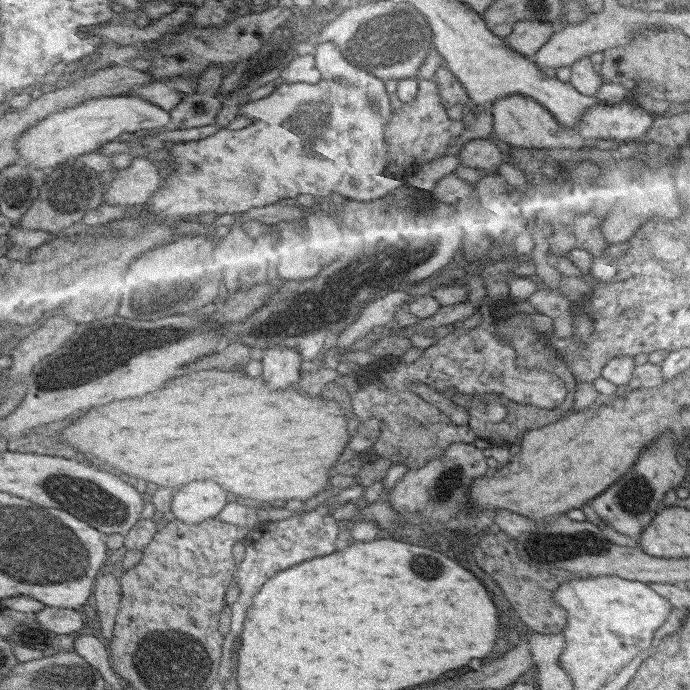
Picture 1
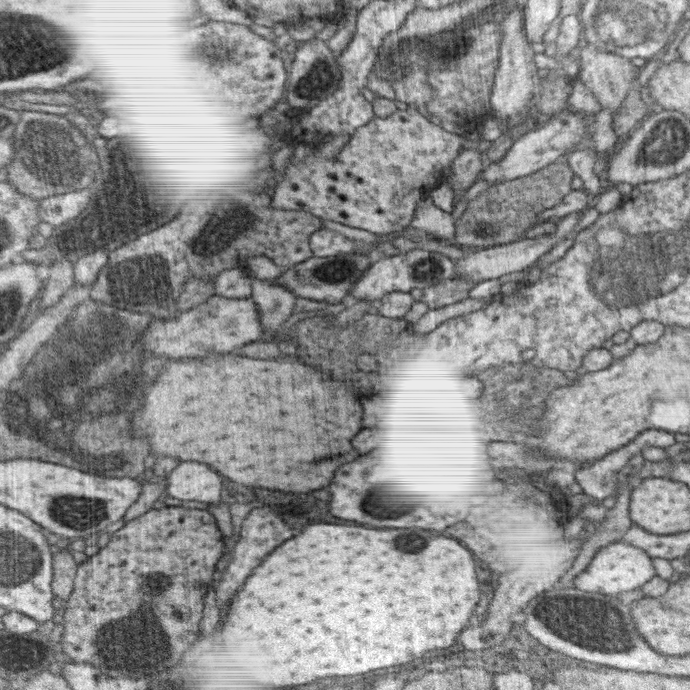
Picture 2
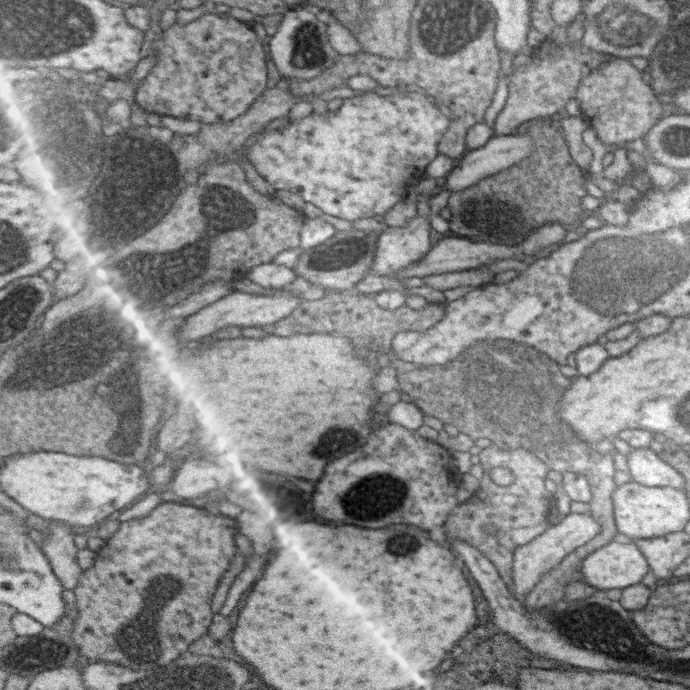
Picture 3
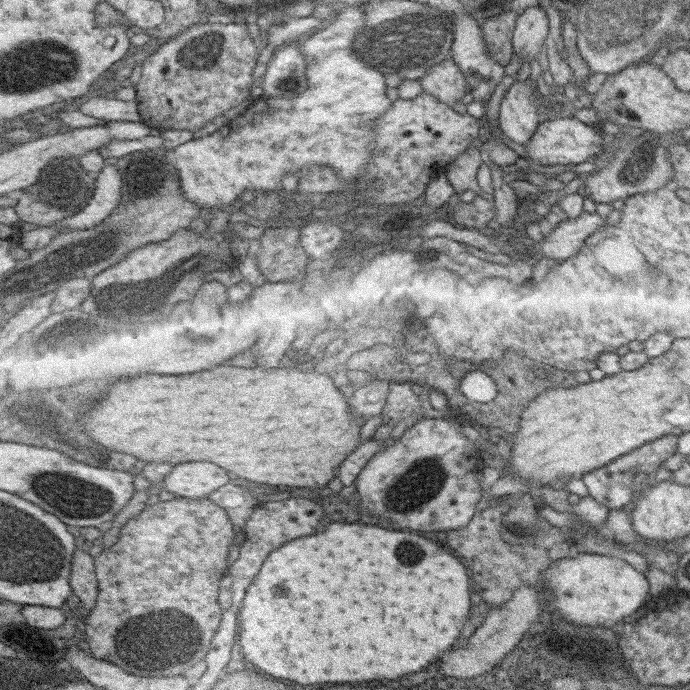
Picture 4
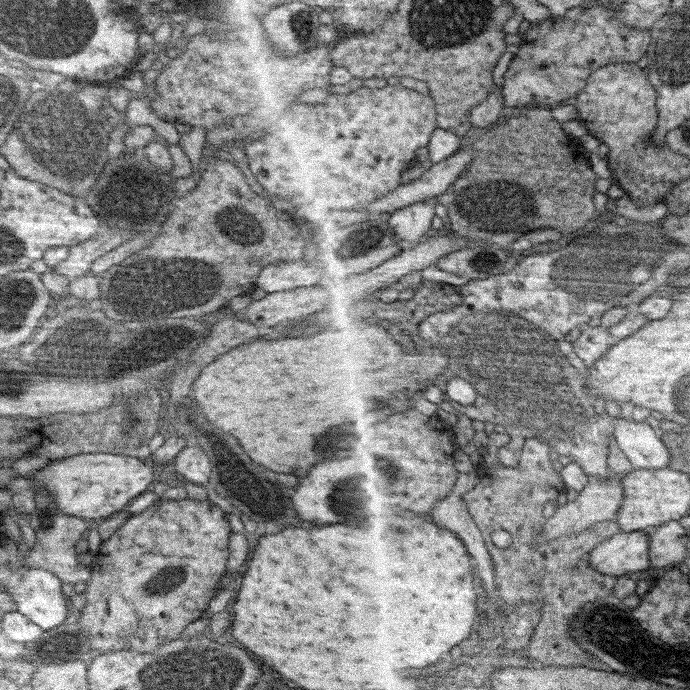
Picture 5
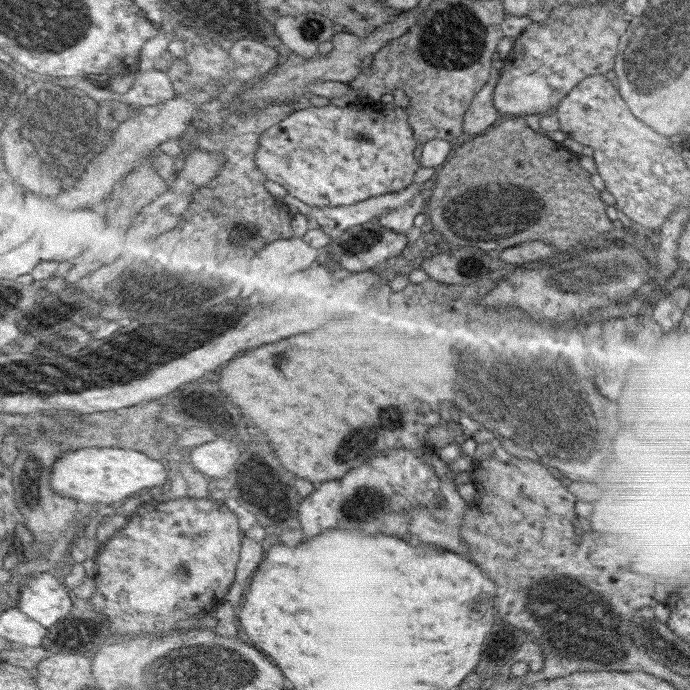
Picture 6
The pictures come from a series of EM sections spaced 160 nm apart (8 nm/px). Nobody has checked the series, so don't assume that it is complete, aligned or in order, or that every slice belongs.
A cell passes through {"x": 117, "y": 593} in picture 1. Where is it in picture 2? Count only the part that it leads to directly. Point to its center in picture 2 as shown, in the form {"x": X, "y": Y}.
{"x": 66, "y": 571}

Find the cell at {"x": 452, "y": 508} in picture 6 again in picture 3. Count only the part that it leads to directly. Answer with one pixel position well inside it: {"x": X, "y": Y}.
{"x": 594, "y": 634}

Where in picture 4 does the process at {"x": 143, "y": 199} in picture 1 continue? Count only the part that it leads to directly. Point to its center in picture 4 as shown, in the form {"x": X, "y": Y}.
{"x": 110, "y": 185}

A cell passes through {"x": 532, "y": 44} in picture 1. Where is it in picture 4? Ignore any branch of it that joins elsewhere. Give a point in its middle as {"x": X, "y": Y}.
{"x": 529, "y": 32}

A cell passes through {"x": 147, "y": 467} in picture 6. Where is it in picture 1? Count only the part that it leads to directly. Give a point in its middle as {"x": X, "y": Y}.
{"x": 109, "y": 504}

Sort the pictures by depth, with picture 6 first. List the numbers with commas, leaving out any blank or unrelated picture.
6, 5, 3, 2, 4, 1

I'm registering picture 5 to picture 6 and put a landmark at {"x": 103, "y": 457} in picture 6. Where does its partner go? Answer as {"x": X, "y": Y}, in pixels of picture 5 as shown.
{"x": 109, "y": 463}

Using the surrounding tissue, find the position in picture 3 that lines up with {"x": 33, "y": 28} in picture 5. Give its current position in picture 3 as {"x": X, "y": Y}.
{"x": 35, "y": 25}

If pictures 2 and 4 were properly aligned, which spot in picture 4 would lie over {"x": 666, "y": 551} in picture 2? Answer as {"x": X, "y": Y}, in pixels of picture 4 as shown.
{"x": 665, "y": 566}

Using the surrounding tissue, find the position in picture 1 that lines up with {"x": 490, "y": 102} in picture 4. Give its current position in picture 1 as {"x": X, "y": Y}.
{"x": 479, "y": 92}

